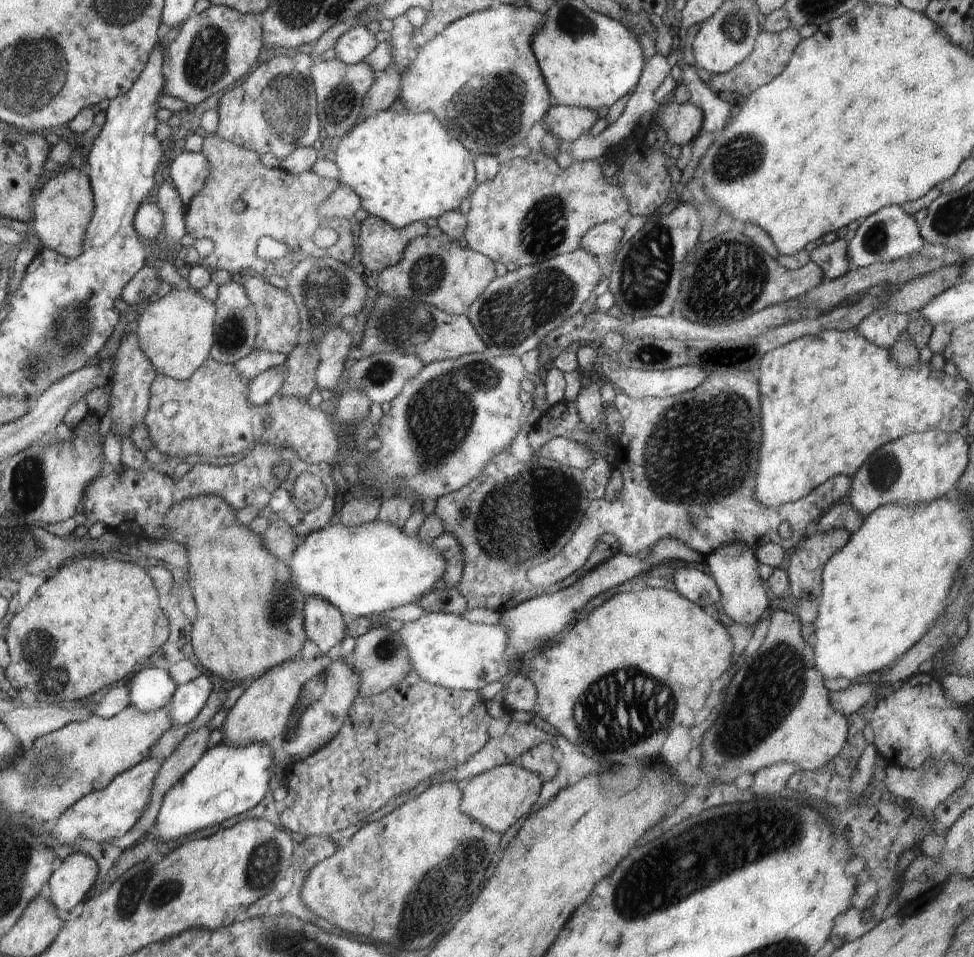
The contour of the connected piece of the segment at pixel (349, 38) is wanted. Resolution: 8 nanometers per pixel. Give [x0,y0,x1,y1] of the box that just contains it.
[334,25,378,64]

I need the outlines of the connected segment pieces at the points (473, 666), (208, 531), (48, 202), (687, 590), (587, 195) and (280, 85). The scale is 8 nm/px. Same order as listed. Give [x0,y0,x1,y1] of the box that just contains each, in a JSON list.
[[398,612,513,691],[164,494,307,682],[32,168,94,259],[675,567,721,608],[464,154,629,268],[213,52,320,161]]

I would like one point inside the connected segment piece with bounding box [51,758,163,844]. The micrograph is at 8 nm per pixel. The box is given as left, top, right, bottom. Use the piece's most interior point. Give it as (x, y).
(104, 815)

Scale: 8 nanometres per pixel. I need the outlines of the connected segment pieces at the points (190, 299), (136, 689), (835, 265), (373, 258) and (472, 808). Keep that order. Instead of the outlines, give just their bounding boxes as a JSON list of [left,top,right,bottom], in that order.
[[136,286,216,380],[128,667,177,712],[809,238,848,279],[358,215,429,274],[460,763,542,834]]

